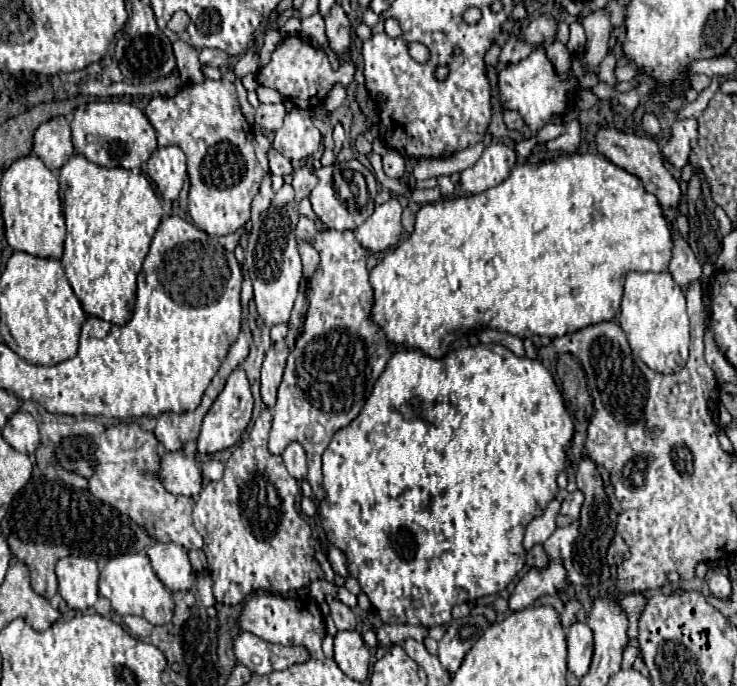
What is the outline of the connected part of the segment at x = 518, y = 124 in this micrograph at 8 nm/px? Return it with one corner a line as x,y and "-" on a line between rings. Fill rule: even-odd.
510,109
504,111
504,123
508,129
516,129
516,131
520,131
524,127
524,119
520,117
520,113
510,111

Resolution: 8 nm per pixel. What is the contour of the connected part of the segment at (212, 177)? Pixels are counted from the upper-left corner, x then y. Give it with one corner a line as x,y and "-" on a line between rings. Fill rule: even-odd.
206,79
174,97
154,97
144,113
156,129
158,145
176,143
188,159
188,213
194,225
218,237
240,229
250,219
252,199
266,173
254,155
254,133
240,113
234,83

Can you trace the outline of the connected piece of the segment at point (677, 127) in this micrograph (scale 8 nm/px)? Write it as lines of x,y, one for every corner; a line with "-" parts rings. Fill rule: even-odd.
676,119
672,125
672,139
662,147
662,157
671,166
682,169
688,163
690,151
697,146
697,140
697,120

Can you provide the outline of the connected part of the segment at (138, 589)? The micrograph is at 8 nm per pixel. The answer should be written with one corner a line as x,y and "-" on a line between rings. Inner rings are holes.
128,553
110,559
100,573
100,595
110,599
112,609
118,615
138,615
154,627
166,625
174,613
172,593
162,585
162,581
152,571
148,555
142,553

